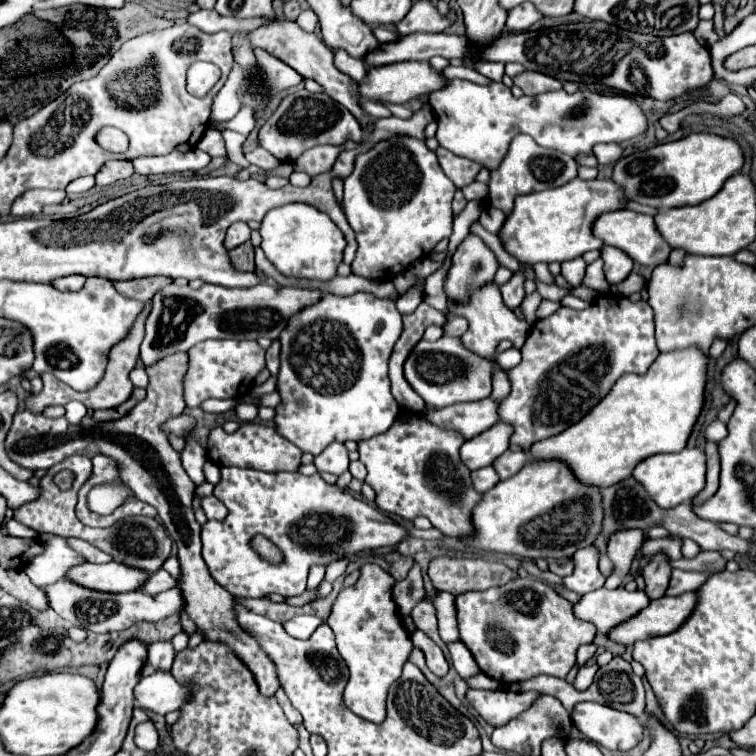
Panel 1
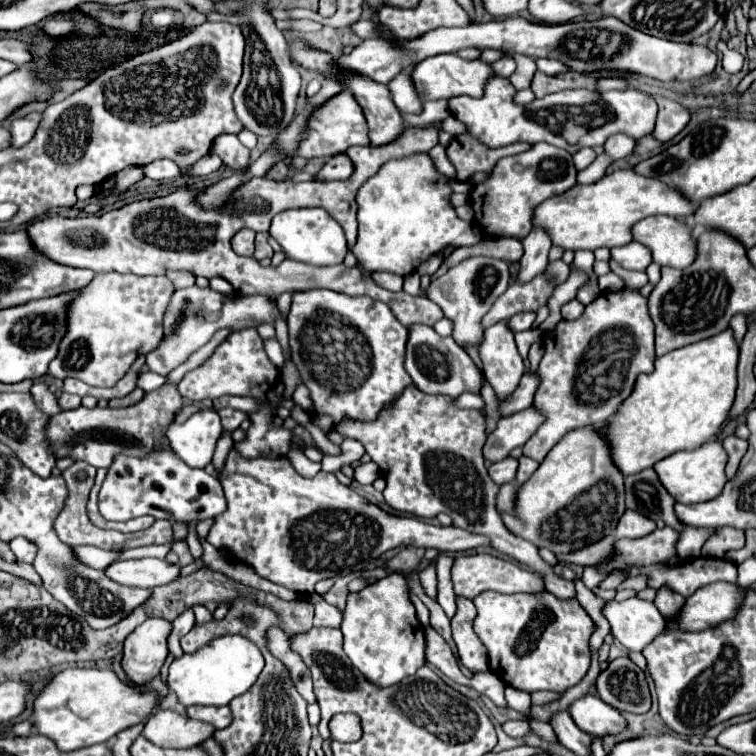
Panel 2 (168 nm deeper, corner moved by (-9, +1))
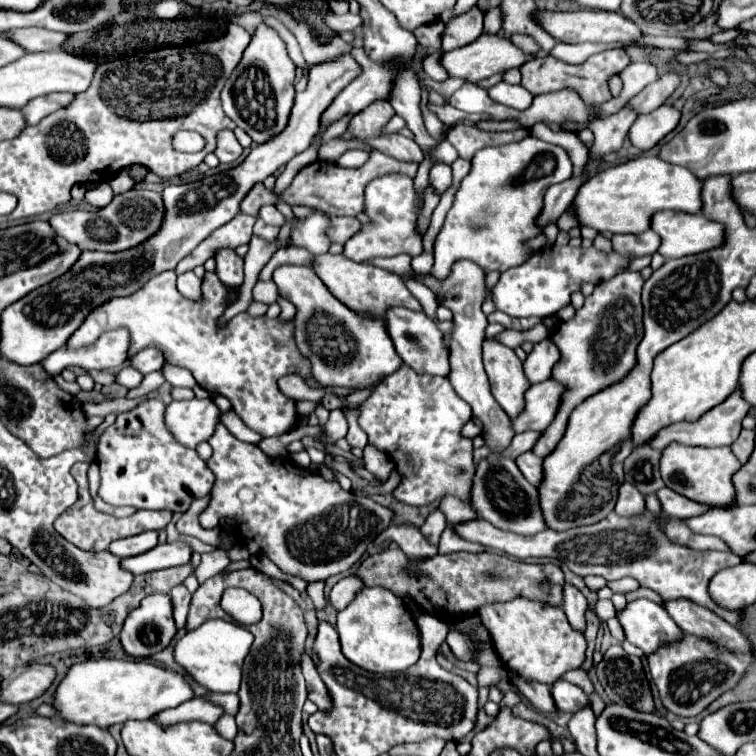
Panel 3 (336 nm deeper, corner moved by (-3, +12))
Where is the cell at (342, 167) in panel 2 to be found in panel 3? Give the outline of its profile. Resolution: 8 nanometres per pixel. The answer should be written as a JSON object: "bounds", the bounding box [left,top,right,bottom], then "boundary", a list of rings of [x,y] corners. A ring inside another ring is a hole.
{"bounds":[336,150,368,168],"boundary":[[[348,150],[336,160],[336,164],[344,166],[344,168],[358,168],[360,164],[364,164],[366,156],[368,156],[366,150]]]}

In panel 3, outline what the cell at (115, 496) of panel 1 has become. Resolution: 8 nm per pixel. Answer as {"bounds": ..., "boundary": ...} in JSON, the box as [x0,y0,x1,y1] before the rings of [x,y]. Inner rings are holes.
{"bounds":[98,398,214,512],"boundary":[[[148,398],[134,410],[118,414],[116,422],[104,430],[98,444],[98,466],[100,466],[100,490],[98,496],[112,506],[134,506],[146,510],[170,510],[186,512],[196,498],[204,498],[212,492],[214,476],[206,462],[198,456],[196,450],[182,448],[172,440],[172,434],[164,428],[164,402]]]}

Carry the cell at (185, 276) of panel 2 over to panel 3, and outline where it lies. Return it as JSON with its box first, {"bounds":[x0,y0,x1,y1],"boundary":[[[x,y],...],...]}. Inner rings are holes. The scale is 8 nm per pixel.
{"bounds":[176,214,256,274],"boundary":[[[238,214],[218,230],[214,230],[204,242],[200,242],[192,254],[182,258],[176,266],[176,274],[194,270],[196,266],[202,266],[208,258],[214,256],[218,248],[238,248],[242,244],[248,244],[252,240],[252,226],[256,218],[248,214]]]}

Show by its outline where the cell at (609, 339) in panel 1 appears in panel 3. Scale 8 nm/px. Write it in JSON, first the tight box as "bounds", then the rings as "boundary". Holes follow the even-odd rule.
{"bounds":[532,272,642,458],"boundary":[[[620,272],[614,278],[598,284],[590,296],[586,296],[584,306],[576,310],[574,318],[558,324],[558,328],[550,334],[552,342],[560,350],[560,360],[552,368],[552,380],[566,386],[558,412],[552,424],[540,432],[540,438],[532,446],[532,452],[540,458],[548,456],[552,448],[558,444],[560,436],[564,436],[566,420],[570,412],[584,402],[586,398],[602,392],[604,388],[620,382],[630,374],[636,366],[636,348],[642,340],[642,276],[640,272]]]}

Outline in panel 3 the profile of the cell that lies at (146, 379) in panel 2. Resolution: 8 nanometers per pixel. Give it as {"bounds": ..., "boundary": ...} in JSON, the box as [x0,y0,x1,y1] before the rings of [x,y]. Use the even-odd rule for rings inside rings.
{"bounds":[118,366,144,388],"boundary":[[[126,366],[126,368],[122,368],[120,372],[118,372],[118,384],[122,384],[122,386],[126,386],[126,388],[136,388],[136,386],[140,386],[140,382],[144,380],[144,376],[136,370],[136,368],[132,368],[132,366]]]}

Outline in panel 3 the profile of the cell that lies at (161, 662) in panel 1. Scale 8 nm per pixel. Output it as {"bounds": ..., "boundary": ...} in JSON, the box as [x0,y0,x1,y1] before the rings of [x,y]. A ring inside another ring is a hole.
{"bounds":[172,584,190,638],"boundary":[[[184,584],[172,588],[172,608],[174,608],[174,622],[176,622],[176,638],[184,634],[184,624],[186,624],[186,614],[188,614],[188,604],[190,604],[190,592],[186,590]]]}

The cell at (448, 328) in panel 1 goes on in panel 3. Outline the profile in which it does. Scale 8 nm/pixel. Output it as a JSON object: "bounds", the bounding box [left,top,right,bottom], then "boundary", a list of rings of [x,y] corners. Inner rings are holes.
{"bounds":[492,246,630,318],"boundary":[[[552,246],[534,254],[528,262],[506,270],[496,286],[492,288],[492,302],[496,310],[506,312],[508,316],[538,316],[546,318],[556,314],[562,306],[570,302],[570,294],[580,290],[582,282],[600,284],[626,268],[630,258],[620,256],[618,252],[602,254],[592,248],[570,248],[570,246]]]}

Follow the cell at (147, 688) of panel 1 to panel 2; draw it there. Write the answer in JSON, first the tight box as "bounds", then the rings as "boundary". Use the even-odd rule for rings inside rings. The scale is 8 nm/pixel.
{"bounds":[168,635,264,705],"boundary":[[[220,635],[210,645],[174,659],[170,665],[168,687],[178,695],[180,703],[190,705],[228,705],[234,697],[246,693],[264,667],[260,649],[242,635]]]}

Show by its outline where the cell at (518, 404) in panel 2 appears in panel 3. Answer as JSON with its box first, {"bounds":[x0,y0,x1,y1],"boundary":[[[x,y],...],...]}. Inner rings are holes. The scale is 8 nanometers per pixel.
{"bounds":[524,338,558,384],"boundary":[[[550,338],[534,344],[534,350],[524,360],[524,374],[530,384],[538,384],[550,378],[552,366],[558,360],[558,348],[550,342]]]}

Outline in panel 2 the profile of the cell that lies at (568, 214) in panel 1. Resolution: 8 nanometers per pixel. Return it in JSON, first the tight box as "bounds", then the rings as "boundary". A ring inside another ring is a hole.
{"bounds":[534,169,696,249],"boundary":[[[632,169],[614,171],[604,175],[598,183],[592,185],[574,185],[570,191],[546,199],[534,211],[534,225],[544,227],[554,245],[564,249],[588,249],[598,247],[618,247],[632,241],[634,223],[650,215],[668,215],[668,217],[692,217],[696,205],[690,203],[678,189],[666,187],[658,179],[638,175]]]}

